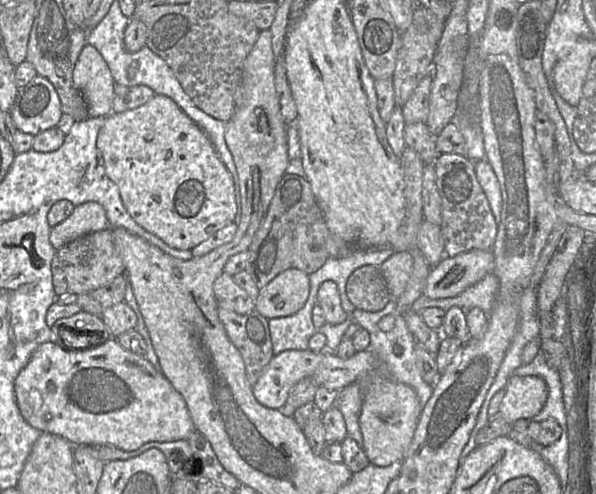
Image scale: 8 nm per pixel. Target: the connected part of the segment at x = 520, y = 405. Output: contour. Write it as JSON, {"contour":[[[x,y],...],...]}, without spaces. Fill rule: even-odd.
{"contour":[[[511,375],[504,388],[498,414],[513,425],[519,419],[532,419],[544,407],[548,388],[538,376]]]}

